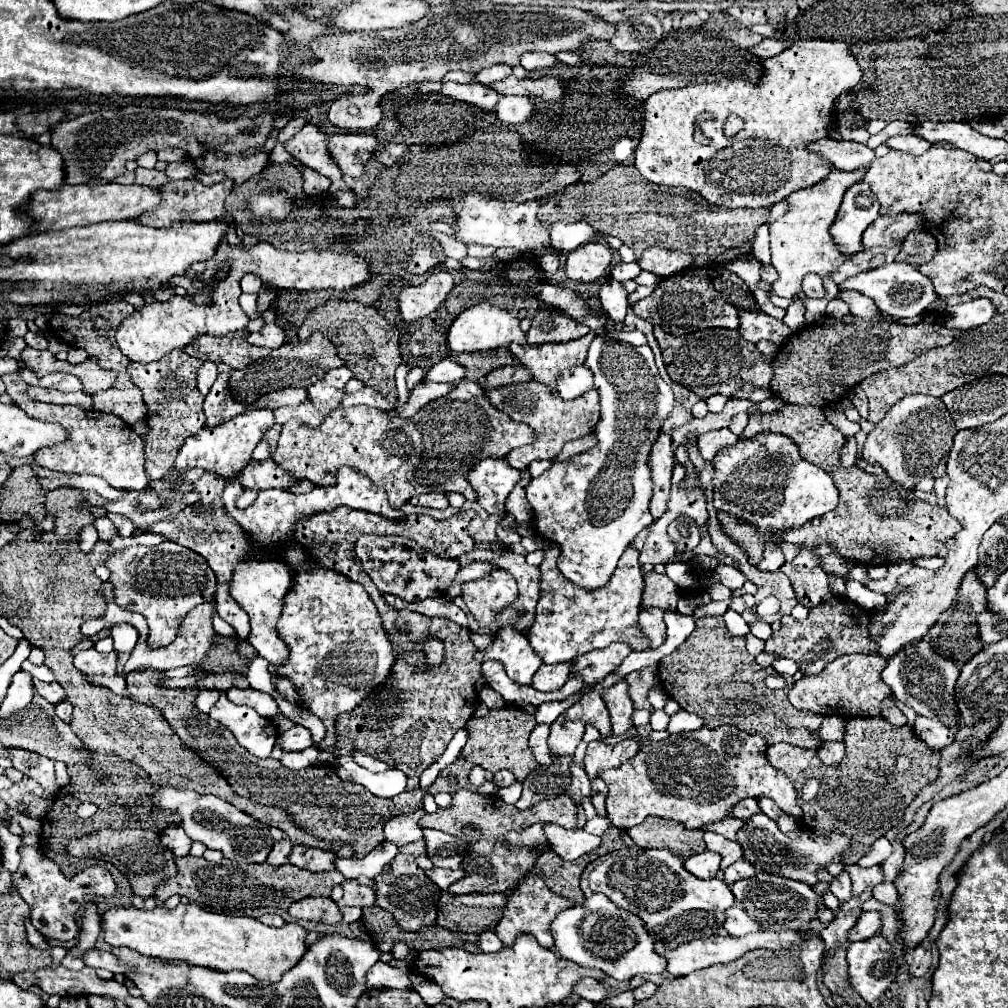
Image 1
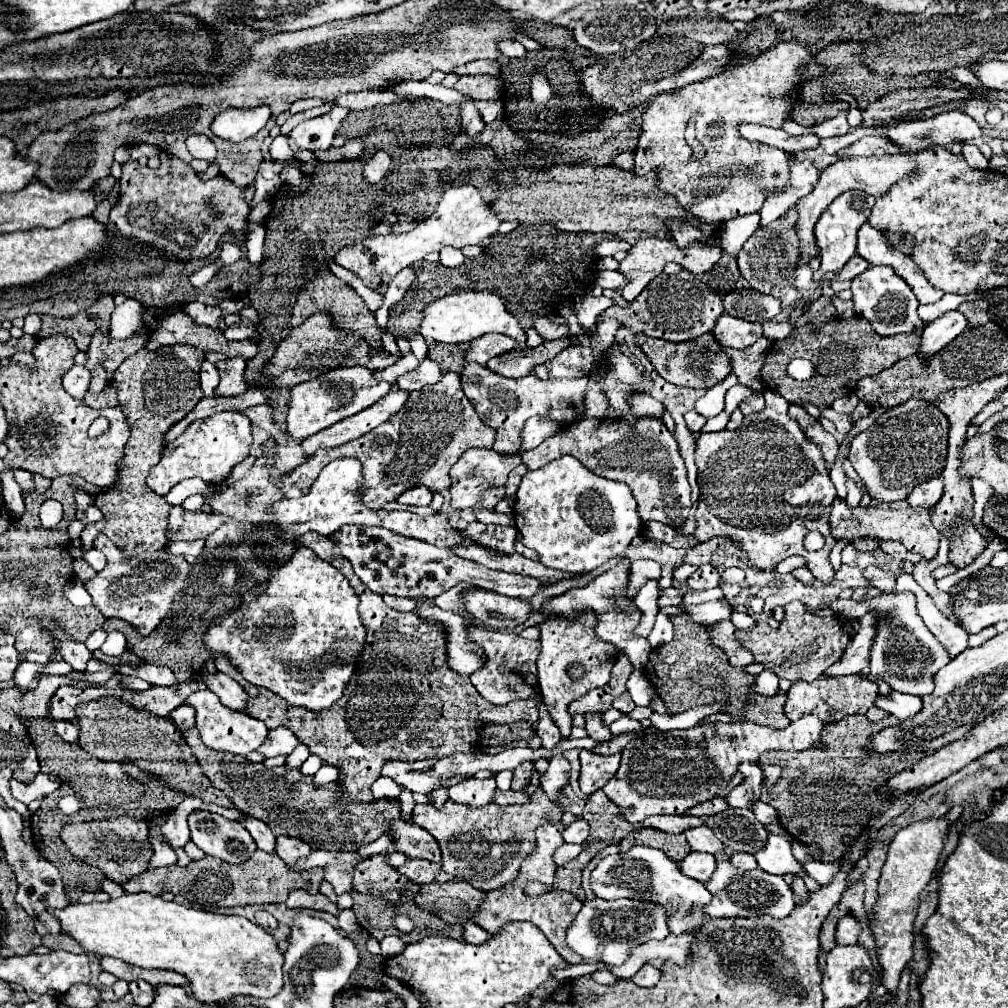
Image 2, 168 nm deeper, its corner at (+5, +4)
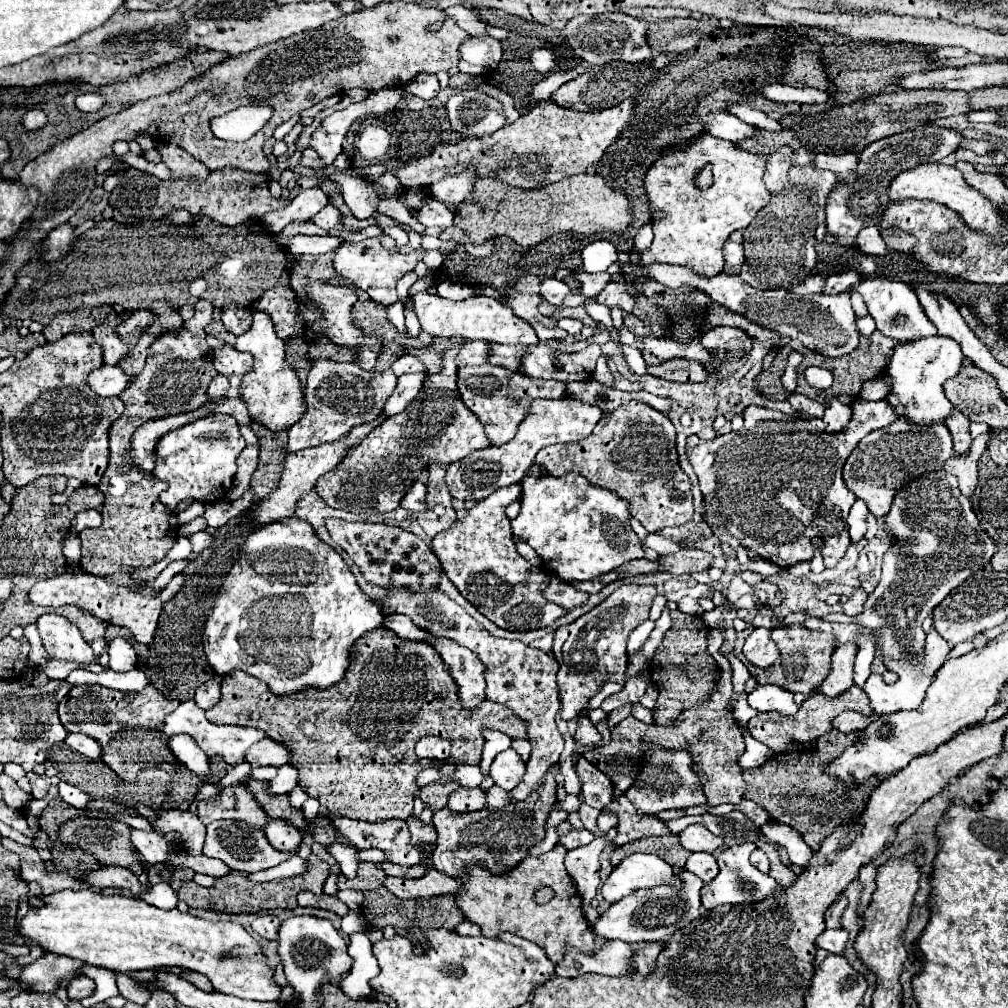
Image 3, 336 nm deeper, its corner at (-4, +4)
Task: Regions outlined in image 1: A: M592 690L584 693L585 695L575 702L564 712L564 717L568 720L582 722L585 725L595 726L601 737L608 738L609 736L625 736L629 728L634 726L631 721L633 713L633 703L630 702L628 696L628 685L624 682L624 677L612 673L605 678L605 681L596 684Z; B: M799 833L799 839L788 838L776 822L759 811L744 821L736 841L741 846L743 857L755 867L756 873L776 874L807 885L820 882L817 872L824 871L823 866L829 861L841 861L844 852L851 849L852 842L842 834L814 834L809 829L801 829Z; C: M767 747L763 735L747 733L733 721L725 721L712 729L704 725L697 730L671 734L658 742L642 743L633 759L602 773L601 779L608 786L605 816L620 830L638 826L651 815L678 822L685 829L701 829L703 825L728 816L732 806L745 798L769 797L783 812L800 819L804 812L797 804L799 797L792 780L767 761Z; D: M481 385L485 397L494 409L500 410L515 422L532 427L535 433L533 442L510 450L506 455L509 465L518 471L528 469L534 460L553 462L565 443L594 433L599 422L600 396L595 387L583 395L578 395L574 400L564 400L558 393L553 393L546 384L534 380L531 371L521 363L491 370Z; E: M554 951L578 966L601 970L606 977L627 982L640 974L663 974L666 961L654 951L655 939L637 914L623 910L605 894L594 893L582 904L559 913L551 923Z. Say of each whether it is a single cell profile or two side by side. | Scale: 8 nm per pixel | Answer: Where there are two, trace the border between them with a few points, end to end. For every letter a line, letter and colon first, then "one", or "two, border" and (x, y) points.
A: two, border (623, 681), (611, 684), (601, 695), (607, 708), (609, 729), (612, 734)
B: one
C: one
D: two, border (532, 379), (519, 383), (499, 385), (497, 387), (483, 387)
E: one

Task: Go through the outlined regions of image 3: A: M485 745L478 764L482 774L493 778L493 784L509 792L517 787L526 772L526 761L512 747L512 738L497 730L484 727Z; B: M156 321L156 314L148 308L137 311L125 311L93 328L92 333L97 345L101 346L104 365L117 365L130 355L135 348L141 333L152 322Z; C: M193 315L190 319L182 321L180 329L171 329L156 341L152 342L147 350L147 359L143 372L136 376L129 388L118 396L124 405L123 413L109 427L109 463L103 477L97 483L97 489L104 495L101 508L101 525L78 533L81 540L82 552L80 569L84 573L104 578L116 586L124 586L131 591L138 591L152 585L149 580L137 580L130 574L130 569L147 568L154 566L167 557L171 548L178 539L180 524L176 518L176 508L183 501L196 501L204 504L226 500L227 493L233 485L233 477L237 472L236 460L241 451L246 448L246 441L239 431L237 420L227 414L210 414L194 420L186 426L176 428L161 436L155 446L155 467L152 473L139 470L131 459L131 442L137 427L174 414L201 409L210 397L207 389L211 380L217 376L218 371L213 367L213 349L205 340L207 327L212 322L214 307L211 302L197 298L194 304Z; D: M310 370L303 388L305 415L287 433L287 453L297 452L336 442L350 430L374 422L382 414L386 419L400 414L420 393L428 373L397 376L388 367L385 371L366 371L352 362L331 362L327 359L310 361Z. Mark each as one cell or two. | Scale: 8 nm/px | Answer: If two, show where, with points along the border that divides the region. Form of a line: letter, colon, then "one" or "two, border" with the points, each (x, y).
A: two, border (511, 747), (503, 749), (492, 760), (488, 774)
B: two, border (131, 312), (116, 328), (116, 333), (130, 350)
C: two, border (152, 472), (155, 477), (166, 484), (165, 488), (157, 496), (158, 499), (175, 512)
D: two, border (397, 378), (394, 389), (384, 402), (382, 413)

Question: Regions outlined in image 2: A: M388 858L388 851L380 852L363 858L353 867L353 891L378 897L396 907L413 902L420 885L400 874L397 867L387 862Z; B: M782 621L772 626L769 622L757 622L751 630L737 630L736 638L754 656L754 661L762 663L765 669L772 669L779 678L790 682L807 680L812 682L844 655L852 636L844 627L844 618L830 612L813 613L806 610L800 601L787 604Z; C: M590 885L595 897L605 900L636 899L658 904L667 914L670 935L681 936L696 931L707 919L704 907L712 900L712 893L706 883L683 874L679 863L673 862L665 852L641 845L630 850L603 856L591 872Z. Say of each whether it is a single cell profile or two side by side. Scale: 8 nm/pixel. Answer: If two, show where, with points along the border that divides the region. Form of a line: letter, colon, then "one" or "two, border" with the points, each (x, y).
A: one
B: one
C: one

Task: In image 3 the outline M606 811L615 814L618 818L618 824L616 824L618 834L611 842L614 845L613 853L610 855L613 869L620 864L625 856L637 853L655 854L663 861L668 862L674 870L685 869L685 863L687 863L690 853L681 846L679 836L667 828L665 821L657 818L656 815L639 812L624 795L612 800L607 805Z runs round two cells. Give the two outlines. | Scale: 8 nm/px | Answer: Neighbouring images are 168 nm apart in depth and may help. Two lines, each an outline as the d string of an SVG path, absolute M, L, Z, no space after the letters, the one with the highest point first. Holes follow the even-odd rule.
M624 795L612 800L607 805L606 811L615 814L618 818L618 824L616 824L618 834L611 842L614 847L671 832L665 825L665 821L657 818L656 815L639 812Z
M670 832L663 836L641 838L641 840L614 847L610 855L611 867L616 868L625 856L637 853L655 854L668 862L674 870L685 869L685 863L690 855L689 851L681 846L679 836Z

